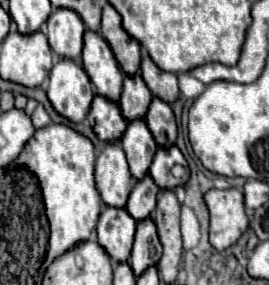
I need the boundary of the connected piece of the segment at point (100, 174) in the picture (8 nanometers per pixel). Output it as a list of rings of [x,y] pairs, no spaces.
[[[105,144],[95,164],[95,184],[101,200],[113,208],[125,208],[133,190],[133,178],[119,144]]]

